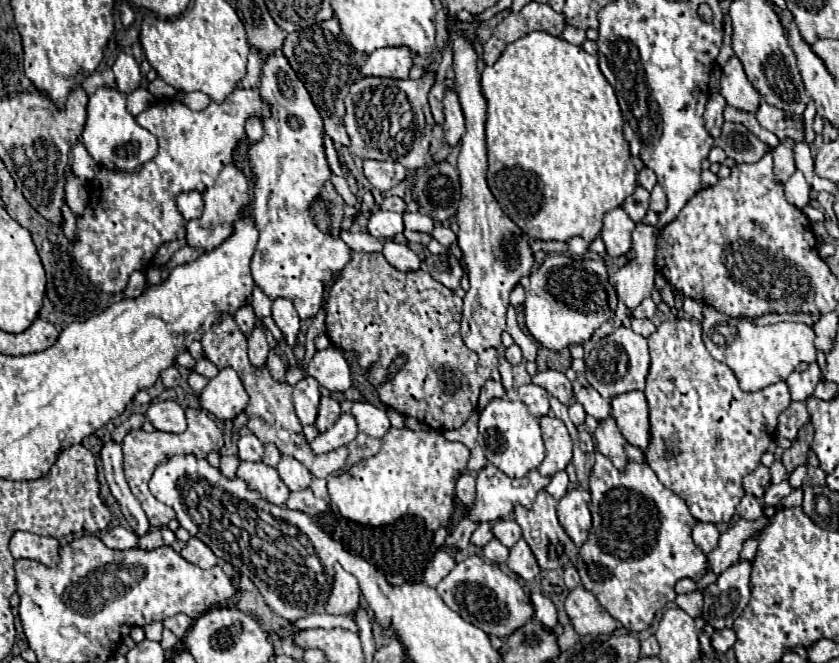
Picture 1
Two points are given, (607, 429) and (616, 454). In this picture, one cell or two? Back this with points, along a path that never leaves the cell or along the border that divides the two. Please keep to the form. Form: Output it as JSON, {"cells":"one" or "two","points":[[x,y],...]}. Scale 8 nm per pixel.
{"cells":"one","points":[[612,442]]}

